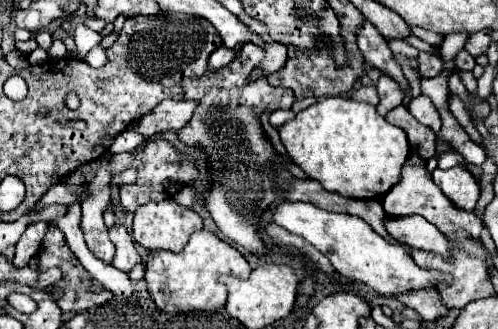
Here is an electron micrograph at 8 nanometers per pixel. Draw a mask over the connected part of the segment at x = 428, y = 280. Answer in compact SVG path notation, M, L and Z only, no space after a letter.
M280 202L274 210L272 220L278 226L286 228L288 232L302 236L314 248L318 248L342 276L364 282L366 286L370 286L382 296L396 296L398 292L404 292L404 290L434 286L436 282L450 280L450 276L446 274L418 268L402 246L388 244L362 218L328 212L308 202Z

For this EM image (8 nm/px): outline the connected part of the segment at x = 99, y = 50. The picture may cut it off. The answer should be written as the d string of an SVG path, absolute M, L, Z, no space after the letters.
M96 45L93 49L91 49L84 61L87 62L93 68L99 68L106 64L107 56L106 51L100 45Z

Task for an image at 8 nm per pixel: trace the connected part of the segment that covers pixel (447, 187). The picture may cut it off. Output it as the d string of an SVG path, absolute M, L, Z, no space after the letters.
M454 166L448 170L436 168L432 172L432 180L458 210L470 212L476 208L476 202L480 198L480 186L464 166Z

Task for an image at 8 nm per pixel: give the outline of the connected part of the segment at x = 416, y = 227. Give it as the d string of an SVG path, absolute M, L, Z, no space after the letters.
M406 216L406 220L386 218L386 230L412 248L440 254L444 260L452 258L452 242L422 216Z

